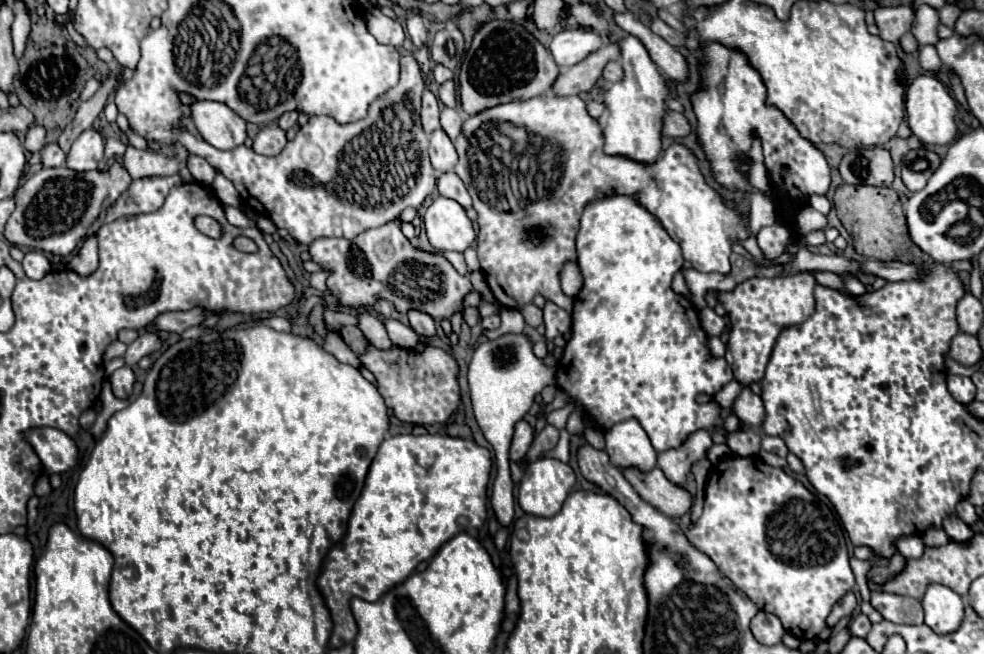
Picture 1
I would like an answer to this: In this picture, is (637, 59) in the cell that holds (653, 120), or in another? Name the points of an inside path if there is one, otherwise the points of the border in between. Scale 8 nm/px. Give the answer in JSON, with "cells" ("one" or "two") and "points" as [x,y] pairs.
{"cells":"one","points":[[652,89]]}

